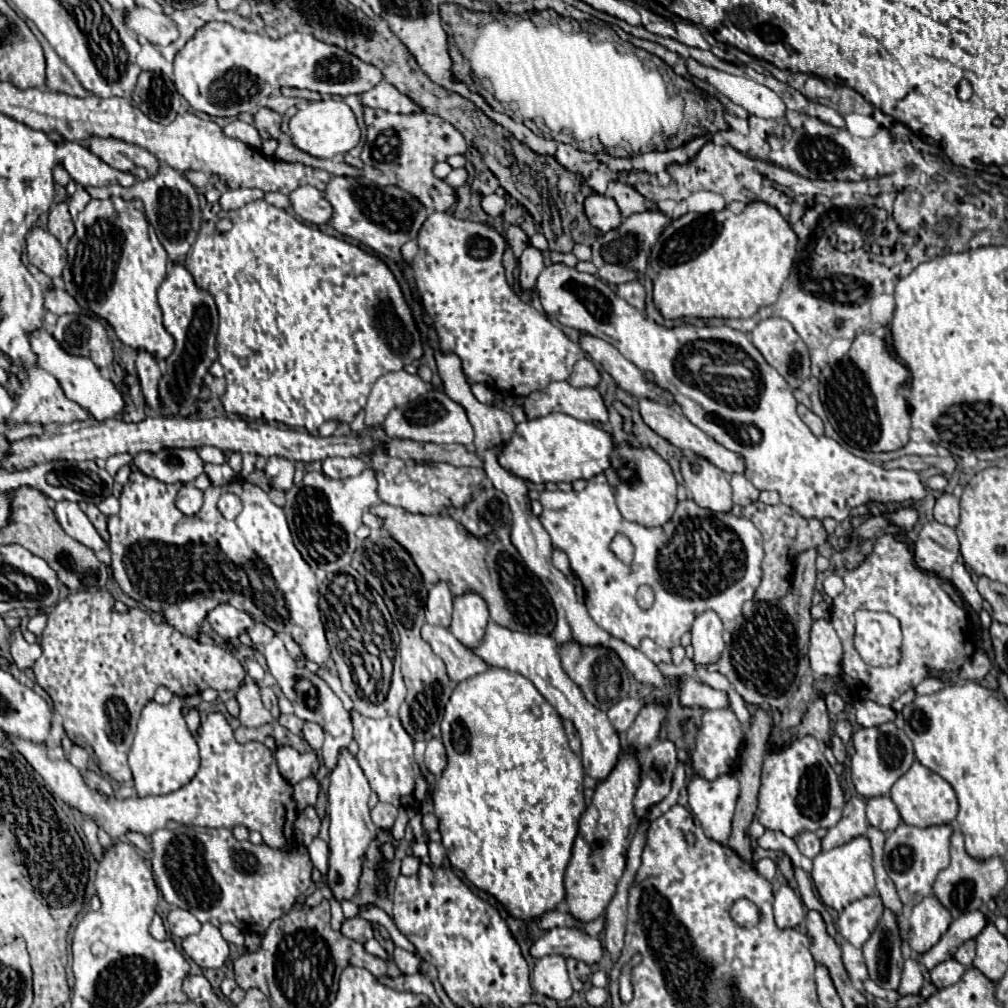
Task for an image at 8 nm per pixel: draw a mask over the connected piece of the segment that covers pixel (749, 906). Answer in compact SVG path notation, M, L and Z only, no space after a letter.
M737 899L733 905L731 905L731 919L741 925L741 927L755 927L759 923L759 909L753 901L749 899Z

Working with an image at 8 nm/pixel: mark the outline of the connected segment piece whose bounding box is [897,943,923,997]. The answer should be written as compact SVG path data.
M907 943L903 945L903 957L905 957L903 975L901 975L901 983L897 987L897 993L901 997L903 995L919 995L919 991L923 987L923 975L921 975L917 961L911 957L911 949Z

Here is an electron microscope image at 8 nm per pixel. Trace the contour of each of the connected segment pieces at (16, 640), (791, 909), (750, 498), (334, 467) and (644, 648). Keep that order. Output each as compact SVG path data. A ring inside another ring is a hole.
M15 629L15 631L11 633L11 655L13 655L17 667L19 667L21 671L25 671L25 669L29 669L29 667L41 657L41 645L39 645L39 643L29 645L29 643L23 639L21 631Z
M783 885L775 893L773 913L775 913L775 923L779 929L791 929L805 919L805 905L801 897L789 885Z
M739 473L731 475L731 489L733 489L733 503L741 507L759 499L759 491L753 487L753 483Z
M329 457L323 461L323 473L331 479L341 479L341 477L355 477L359 475L367 463L357 457Z
M645 637L645 639L641 639L639 651L641 651L641 653L645 653L653 663L661 663L661 661L671 663L671 653L669 653L667 649L659 647L655 641L651 641L651 639L647 639L647 637Z

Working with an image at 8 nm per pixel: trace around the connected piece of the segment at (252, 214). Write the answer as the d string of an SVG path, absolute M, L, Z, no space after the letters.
M263 199L253 201L237 211L221 211L219 217L229 217L233 223L233 229L219 235L219 233L215 233L215 221L203 221L197 241L193 245L193 263L191 263L191 255L189 255L185 259L185 267L193 275L195 285L199 289L207 291L209 295L213 295L218 309L218 357L211 365L209 373L214 377L225 377L225 381L227 381L227 391L221 397L227 413L237 413L237 415L265 419L265 421L277 421L277 423L285 423L289 427L305 427L307 431L317 431L317 427L329 419L351 423L353 417L365 407L367 395L369 395L373 383L381 375L385 375L389 371L399 371L423 355L421 335L419 335L415 319L403 299L402 290L398 282L395 281L393 273L387 269L387 265L379 257L369 255L363 249L359 249L357 245L351 245L343 239L325 235L317 227L305 225L303 221L289 215L285 209L277 209Z

